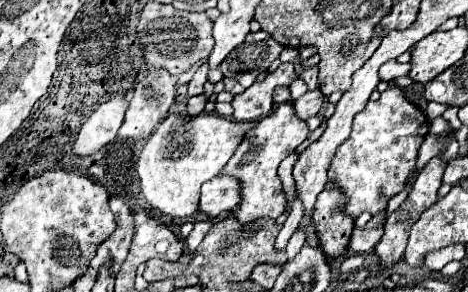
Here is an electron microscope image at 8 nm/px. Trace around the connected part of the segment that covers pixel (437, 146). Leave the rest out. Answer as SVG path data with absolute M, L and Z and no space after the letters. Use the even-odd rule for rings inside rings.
M427 135L425 137L425 141L423 141L423 145L421 145L421 149L419 149L419 157L417 157L417 165L415 165L415 169L411 171L411 175L407 177L407 183L409 181L413 181L413 175L415 173L419 173L425 165L427 165L427 161L429 159L433 159L443 147L447 147L449 145L449 137L445 139L445 143L443 143L443 139L441 137L437 137L437 135Z

